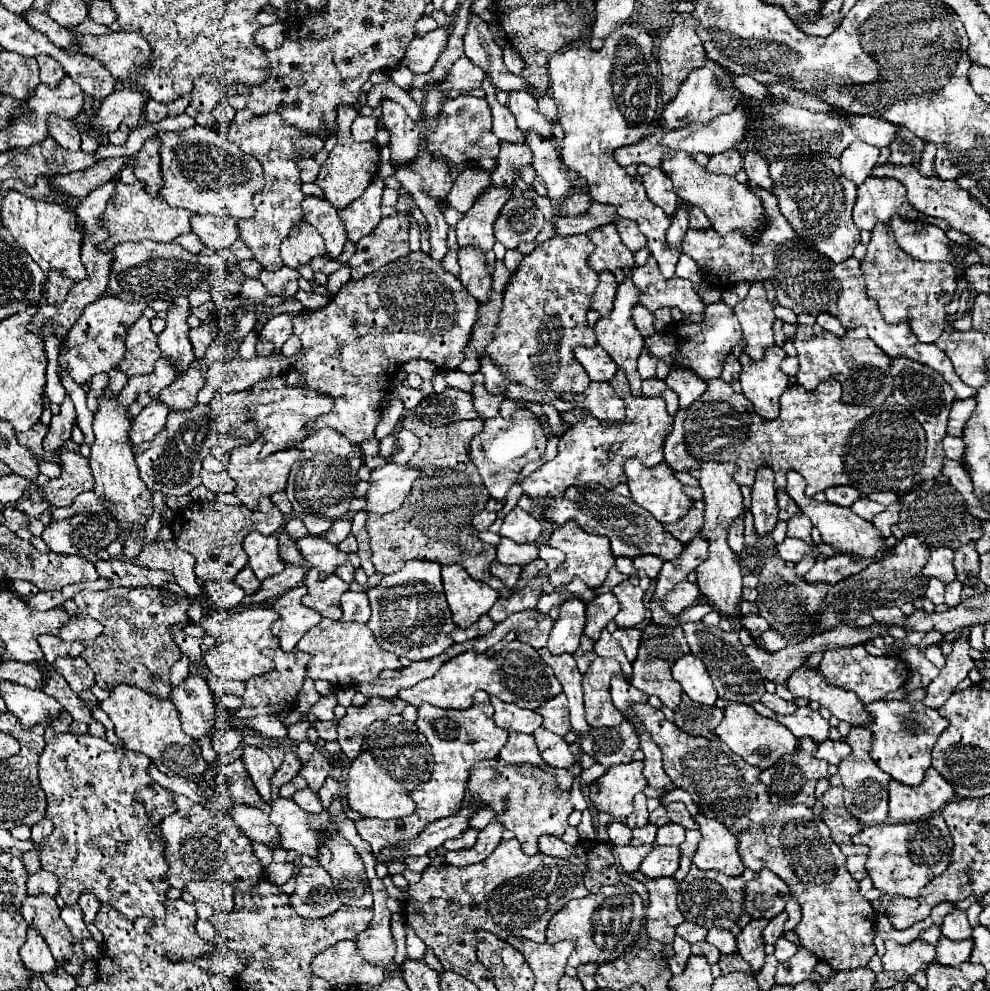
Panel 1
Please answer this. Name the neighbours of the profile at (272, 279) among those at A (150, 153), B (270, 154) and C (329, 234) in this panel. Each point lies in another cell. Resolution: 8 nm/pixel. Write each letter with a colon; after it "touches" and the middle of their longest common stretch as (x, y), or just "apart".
A: apart
B: touches (273, 271)
C: apart

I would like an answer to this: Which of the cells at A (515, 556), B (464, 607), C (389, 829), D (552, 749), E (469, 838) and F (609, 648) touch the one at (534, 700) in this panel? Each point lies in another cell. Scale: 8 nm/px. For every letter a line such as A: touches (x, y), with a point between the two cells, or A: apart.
A: apart
B: apart
C: touches (452, 708)
D: apart
E: apart
F: apart

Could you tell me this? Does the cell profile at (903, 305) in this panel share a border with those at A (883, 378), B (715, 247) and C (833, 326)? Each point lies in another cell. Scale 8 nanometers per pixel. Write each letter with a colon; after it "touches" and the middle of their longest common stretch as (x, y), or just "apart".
A: apart
B: touches (881, 313)
C: apart

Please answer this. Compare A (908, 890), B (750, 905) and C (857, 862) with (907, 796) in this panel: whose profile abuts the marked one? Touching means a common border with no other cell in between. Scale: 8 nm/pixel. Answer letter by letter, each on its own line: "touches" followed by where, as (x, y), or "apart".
A: touches (913, 821)
B: apart
C: apart

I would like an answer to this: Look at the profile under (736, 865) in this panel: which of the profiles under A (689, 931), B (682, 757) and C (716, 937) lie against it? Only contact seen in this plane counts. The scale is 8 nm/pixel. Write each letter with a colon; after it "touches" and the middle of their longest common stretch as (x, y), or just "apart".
A: apart
B: touches (730, 831)
C: apart

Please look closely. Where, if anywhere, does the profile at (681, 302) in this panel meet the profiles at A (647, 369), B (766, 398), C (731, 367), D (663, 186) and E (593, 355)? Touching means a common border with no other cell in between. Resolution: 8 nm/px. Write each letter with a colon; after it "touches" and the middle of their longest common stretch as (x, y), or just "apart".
A: apart
B: apart
C: apart
D: apart
E: apart

